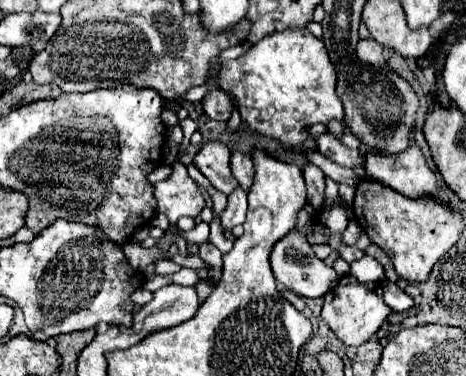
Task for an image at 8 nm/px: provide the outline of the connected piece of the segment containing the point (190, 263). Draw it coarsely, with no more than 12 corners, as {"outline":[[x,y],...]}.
{"outline":[[176,254],[171,260],[186,268],[210,269],[198,255]]}

